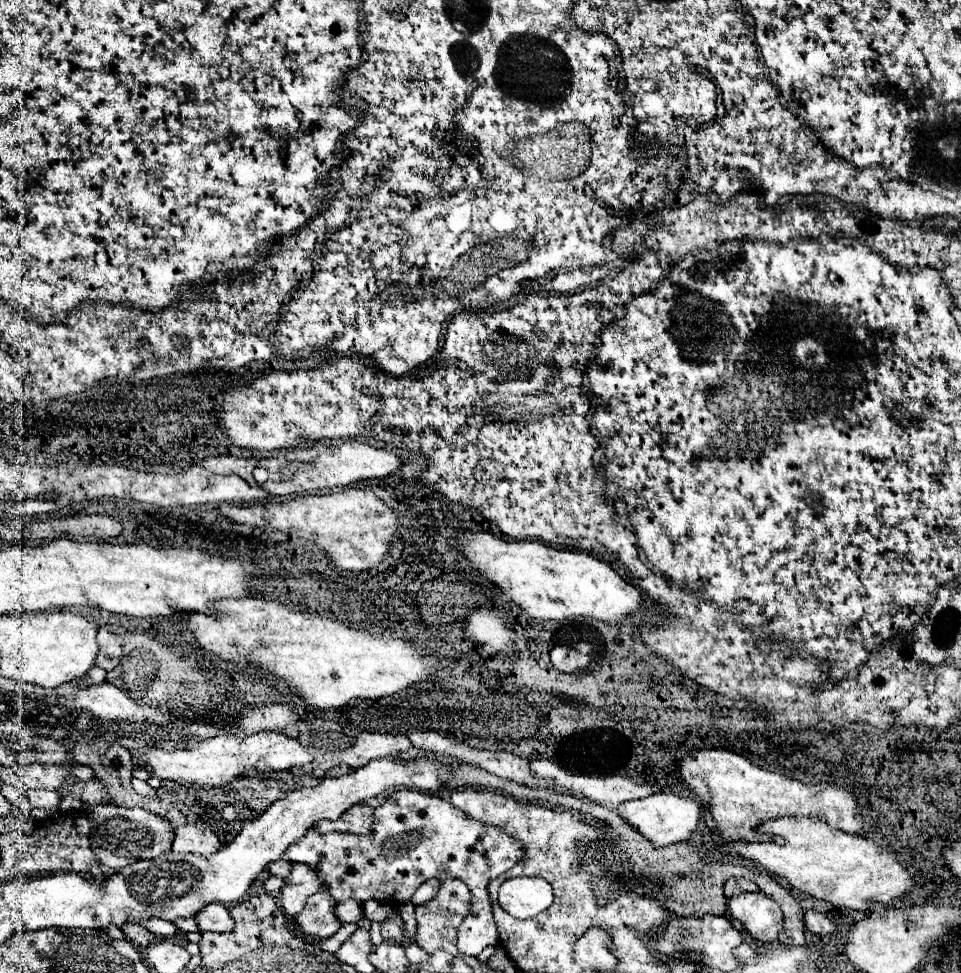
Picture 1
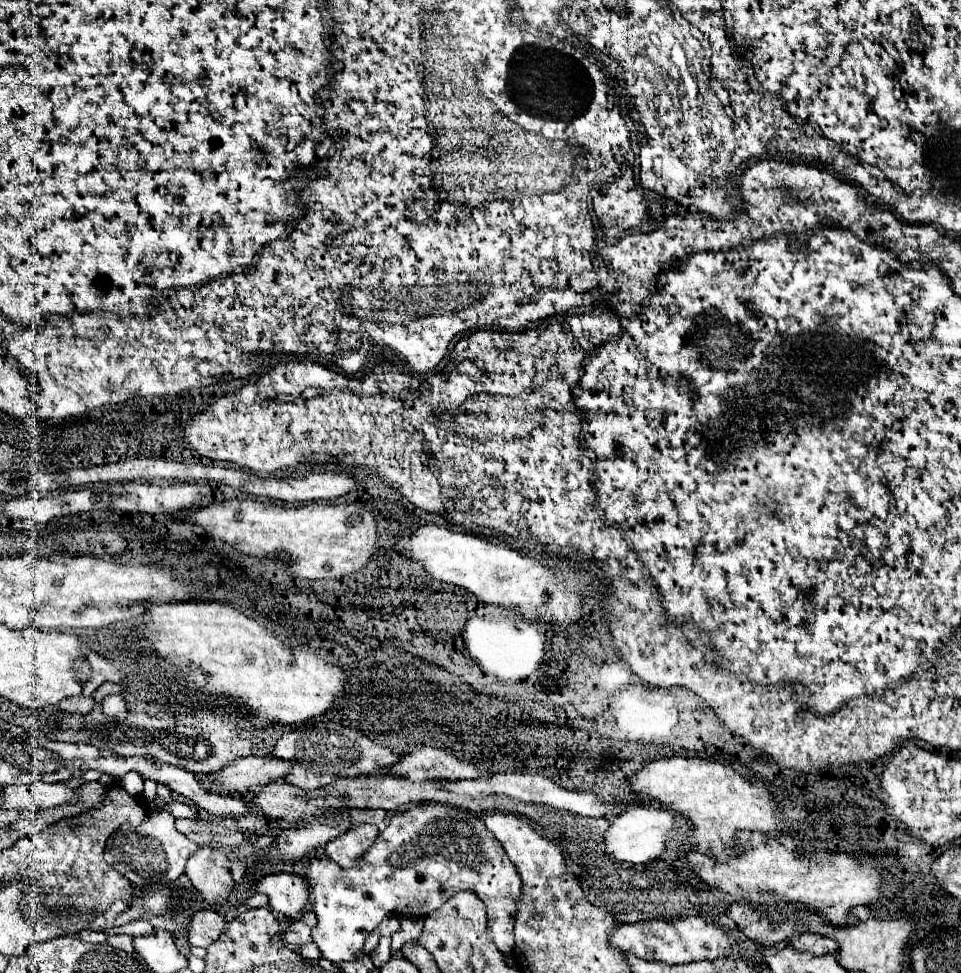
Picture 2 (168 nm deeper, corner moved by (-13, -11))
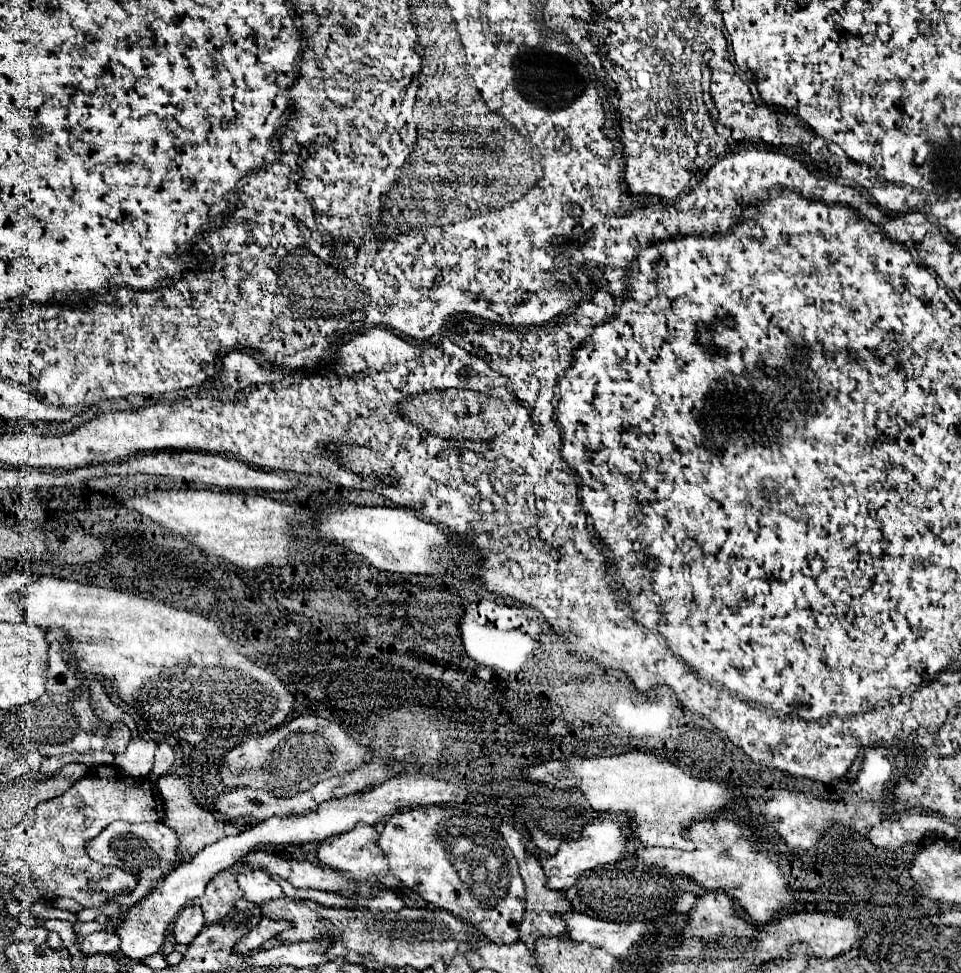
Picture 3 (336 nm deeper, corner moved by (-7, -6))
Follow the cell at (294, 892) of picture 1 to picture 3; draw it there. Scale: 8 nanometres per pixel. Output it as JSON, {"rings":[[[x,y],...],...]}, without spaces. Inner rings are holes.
{"rings":[[[247,872],[237,876],[237,884],[245,894],[245,900],[261,906],[265,902],[277,900],[283,896],[283,890],[277,882],[273,882],[265,872]]]}

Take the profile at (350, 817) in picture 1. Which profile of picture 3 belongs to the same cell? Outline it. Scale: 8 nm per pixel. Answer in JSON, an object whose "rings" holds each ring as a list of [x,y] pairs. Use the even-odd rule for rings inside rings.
{"rings":[[[359,822],[359,826],[355,826],[353,830],[349,832],[343,832],[339,836],[333,836],[325,842],[321,842],[319,850],[317,850],[317,856],[323,864],[331,866],[331,868],[337,868],[341,872],[347,872],[347,874],[353,874],[353,878],[359,878],[359,880],[367,880],[367,878],[379,878],[383,882],[383,888],[389,888],[389,890],[395,890],[397,894],[399,892],[405,892],[405,894],[399,894],[405,902],[405,906],[415,906],[415,908],[423,908],[427,906],[427,902],[423,902],[423,898],[419,898],[417,894],[409,892],[405,886],[399,886],[395,882],[395,878],[391,878],[391,874],[387,874],[387,862],[377,846],[377,838],[379,838],[379,832],[373,828],[373,826],[367,826],[363,822]],[[411,894],[411,898],[407,896]]]}

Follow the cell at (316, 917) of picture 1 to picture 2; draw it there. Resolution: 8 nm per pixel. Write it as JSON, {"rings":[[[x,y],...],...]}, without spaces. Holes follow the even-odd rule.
{"rings":[[[303,913],[301,919],[295,919],[281,935],[281,939],[287,943],[287,945],[293,945],[293,947],[299,947],[299,945],[305,945],[311,941],[311,931],[317,923],[317,917],[315,913]]]}

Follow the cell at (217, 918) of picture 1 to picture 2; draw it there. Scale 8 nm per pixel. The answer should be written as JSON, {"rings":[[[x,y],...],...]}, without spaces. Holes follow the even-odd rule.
{"rings":[[[199,909],[193,913],[189,923],[189,943],[193,947],[209,947],[219,939],[225,925],[225,919],[217,911]]]}

